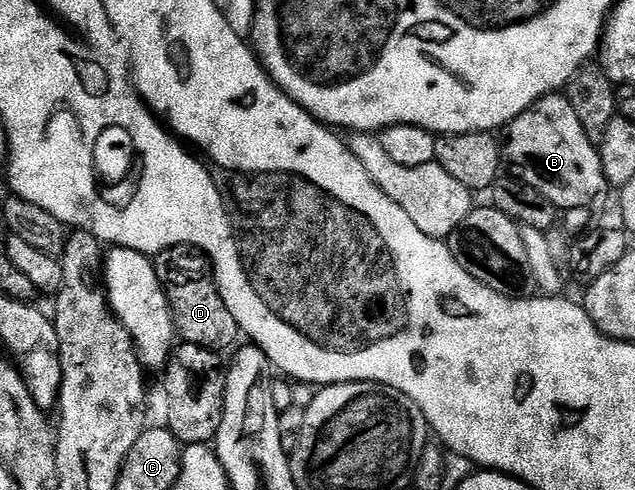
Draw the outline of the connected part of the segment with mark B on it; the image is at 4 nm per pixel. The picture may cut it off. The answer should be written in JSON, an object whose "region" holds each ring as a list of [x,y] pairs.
{"region":[[[566,95],[540,97],[519,118],[506,126],[505,161],[520,173],[522,184],[535,188],[557,210],[586,209],[609,189],[599,165],[599,150],[585,135],[577,111]]]}

